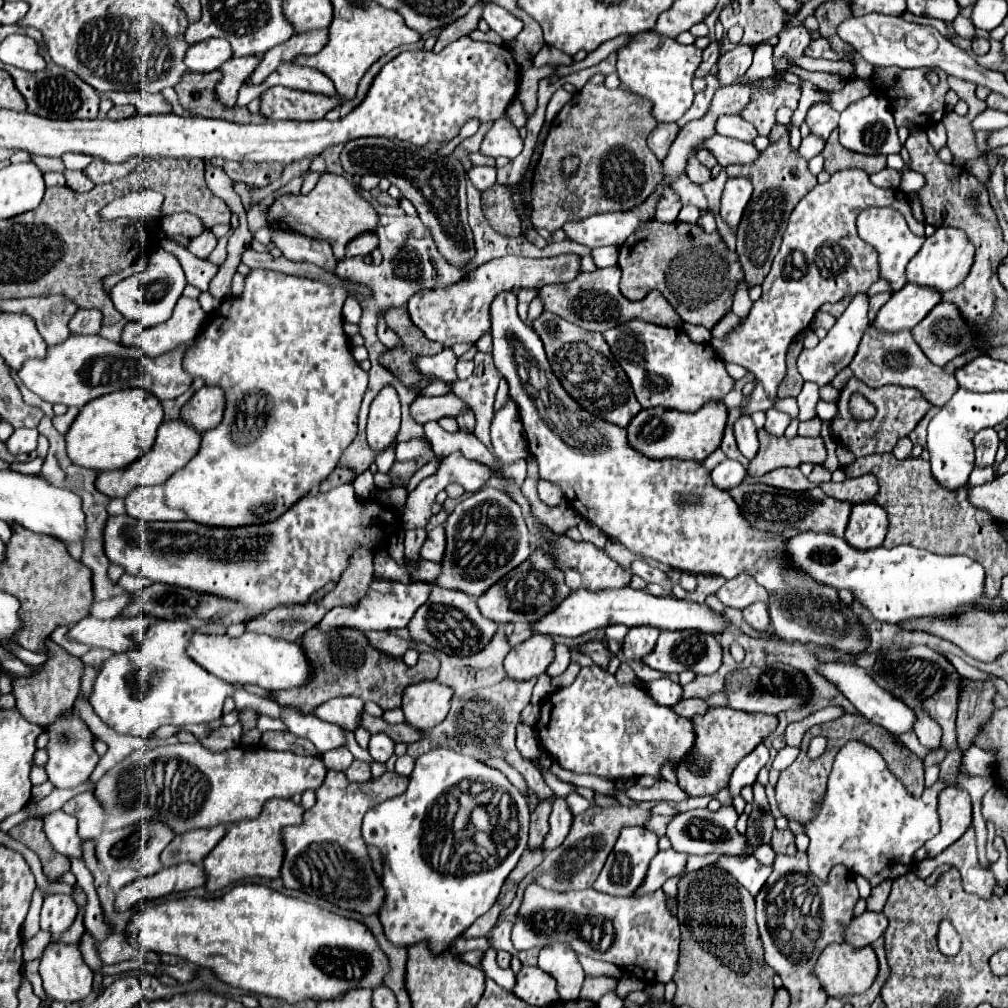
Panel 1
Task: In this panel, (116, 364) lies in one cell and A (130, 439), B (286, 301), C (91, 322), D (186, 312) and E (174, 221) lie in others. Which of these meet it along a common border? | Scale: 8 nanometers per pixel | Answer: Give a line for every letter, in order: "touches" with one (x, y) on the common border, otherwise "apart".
A: touches (120, 390)
B: touches (186, 355)
C: touches (84, 334)
D: touches (158, 354)
E: apart

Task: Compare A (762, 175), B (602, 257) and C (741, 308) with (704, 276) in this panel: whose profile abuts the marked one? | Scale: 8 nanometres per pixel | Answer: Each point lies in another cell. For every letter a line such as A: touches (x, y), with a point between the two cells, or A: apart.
A: touches (741, 265)
B: touches (617, 256)
C: touches (735, 293)

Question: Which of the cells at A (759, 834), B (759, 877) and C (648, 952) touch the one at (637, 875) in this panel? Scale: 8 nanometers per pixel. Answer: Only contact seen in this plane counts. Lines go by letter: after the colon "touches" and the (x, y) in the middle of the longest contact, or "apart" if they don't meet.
A: apart
B: apart
C: touches (612, 895)

